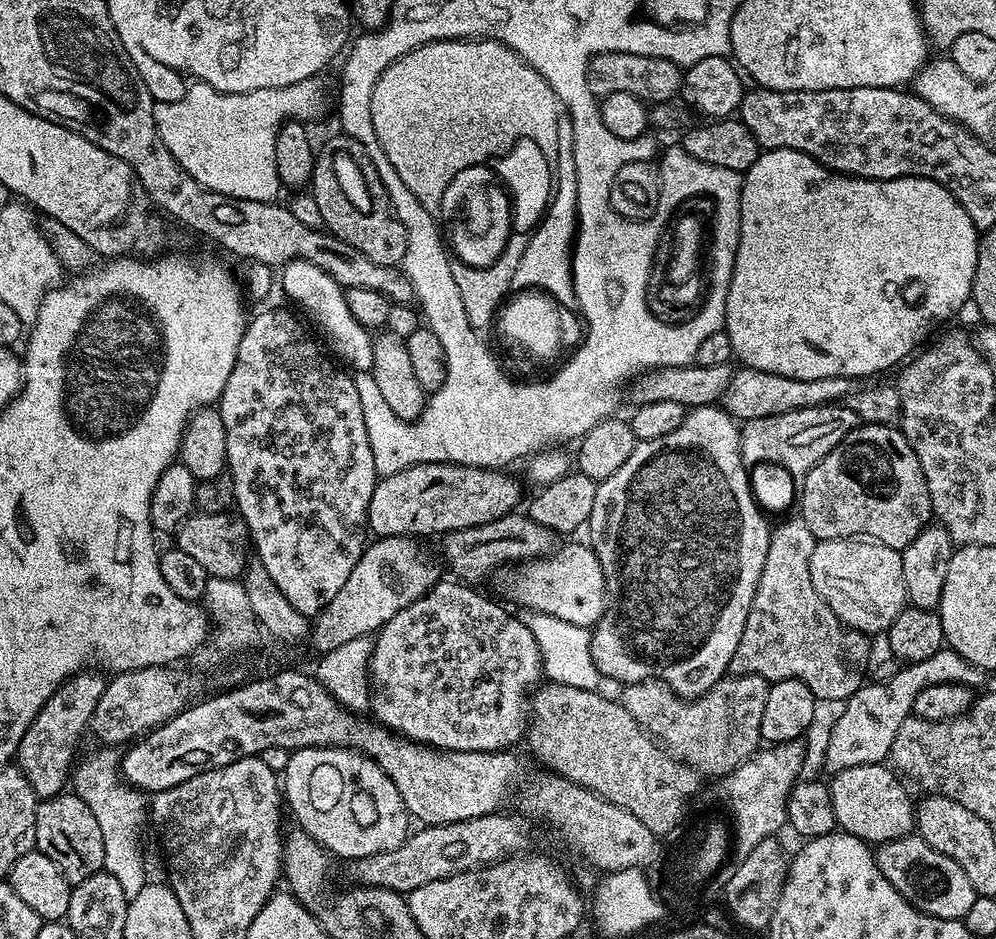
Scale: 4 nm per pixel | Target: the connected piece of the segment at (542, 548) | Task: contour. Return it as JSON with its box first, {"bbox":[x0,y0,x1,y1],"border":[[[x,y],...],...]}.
{"bbox":[442,511,554,582],"border":[[[514,511],[508,516],[498,518],[494,522],[486,522],[482,526],[447,533],[442,543],[444,543],[444,560],[452,571],[449,573],[461,582],[476,582],[472,580],[484,580],[505,566],[547,556],[554,548],[552,540],[554,533],[551,530],[538,526],[527,514]]]}

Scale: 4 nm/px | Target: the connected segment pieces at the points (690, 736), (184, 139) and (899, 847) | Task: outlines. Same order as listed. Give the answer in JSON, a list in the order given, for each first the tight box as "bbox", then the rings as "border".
[{"bbox":[618,674,769,778],"border":[[[728,674],[723,680],[710,686],[710,690],[706,690],[701,696],[694,700],[686,700],[683,696],[674,694],[674,690],[670,690],[670,686],[666,686],[661,680],[643,680],[623,685],[621,692],[624,693],[618,696],[618,703],[665,752],[672,753],[677,760],[687,764],[689,768],[696,769],[701,777],[723,778],[729,772],[733,772],[738,765],[751,760],[761,747],[762,713],[766,707],[766,694],[769,687],[769,681],[763,680],[761,676]]]},{"bbox":[153,77,324,204],"border":[[[312,77],[310,79],[303,79],[302,82],[296,82],[288,87],[276,87],[274,90],[250,90],[249,92],[219,92],[208,84],[196,82],[185,91],[181,100],[161,100],[153,103],[154,122],[162,142],[166,142],[166,150],[170,150],[170,154],[174,154],[174,158],[180,163],[182,170],[186,174],[190,174],[190,178],[198,181],[203,188],[208,188],[210,191],[217,192],[218,194],[226,194],[235,200],[249,200],[250,202],[266,202],[270,204],[279,197],[276,195],[282,192],[278,170],[274,166],[274,142],[278,138],[278,130],[281,124],[284,124],[287,120],[299,120],[302,122],[307,120],[306,118],[312,118],[321,112],[324,106],[324,92],[321,82],[322,80],[319,77]]]},{"bbox":[875,834,976,920],"border":[[[918,834],[903,836],[879,845],[875,849],[878,870],[918,910],[943,920],[963,920],[966,910],[974,906],[976,891],[970,886],[970,878],[962,871],[962,866],[946,854],[938,854]]]}]

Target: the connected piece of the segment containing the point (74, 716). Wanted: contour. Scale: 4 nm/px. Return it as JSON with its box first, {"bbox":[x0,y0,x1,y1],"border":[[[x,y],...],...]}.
{"bbox":[14,670,106,797],"border":[[[85,670],[77,676],[71,676],[38,710],[34,722],[30,722],[30,730],[22,734],[22,742],[14,757],[26,781],[29,782],[37,797],[58,796],[65,791],[70,773],[73,771],[72,759],[76,756],[76,747],[80,744],[84,732],[89,731],[94,714],[94,706],[98,706],[98,698],[102,698],[106,680],[99,671]]]}

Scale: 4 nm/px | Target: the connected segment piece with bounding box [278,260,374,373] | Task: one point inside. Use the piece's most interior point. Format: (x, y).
(323, 300)

